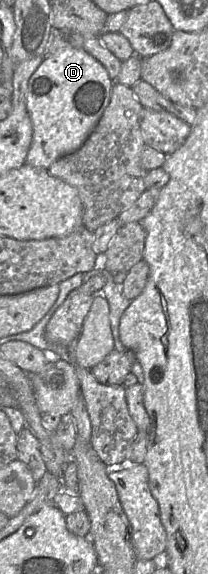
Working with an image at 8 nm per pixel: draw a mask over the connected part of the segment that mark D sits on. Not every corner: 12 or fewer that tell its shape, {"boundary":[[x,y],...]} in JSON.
{"boundary":[[82,49],[45,56],[27,85],[26,164],[77,151],[113,83]]}

